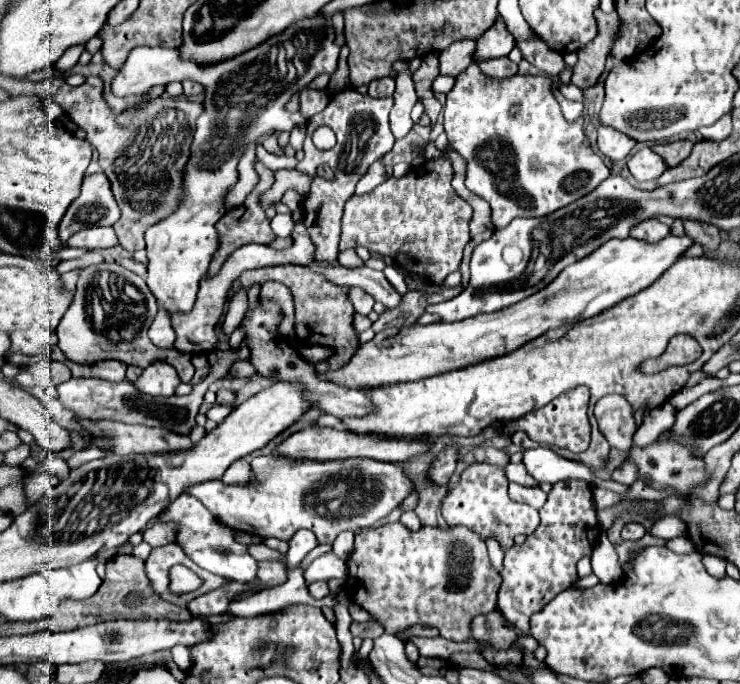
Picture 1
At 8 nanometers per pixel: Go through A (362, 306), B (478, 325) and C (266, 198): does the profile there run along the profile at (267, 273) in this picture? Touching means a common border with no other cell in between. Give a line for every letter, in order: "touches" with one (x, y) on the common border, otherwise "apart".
A: touches (350, 300)
B: touches (344, 364)
C: apart

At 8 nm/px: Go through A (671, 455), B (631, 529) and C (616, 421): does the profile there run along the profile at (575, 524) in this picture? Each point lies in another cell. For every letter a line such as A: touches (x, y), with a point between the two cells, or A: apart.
A: apart
B: apart
C: apart

